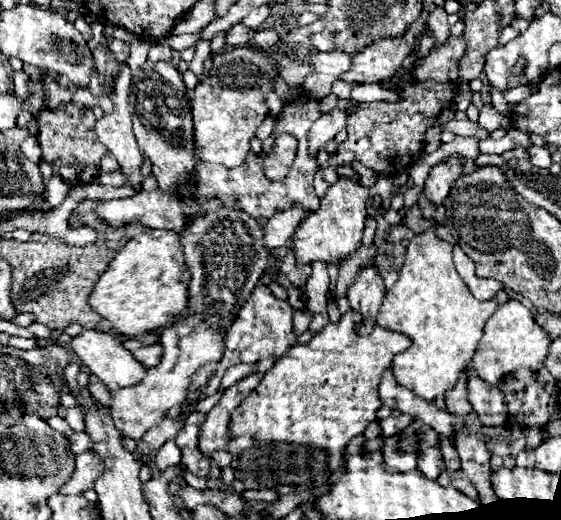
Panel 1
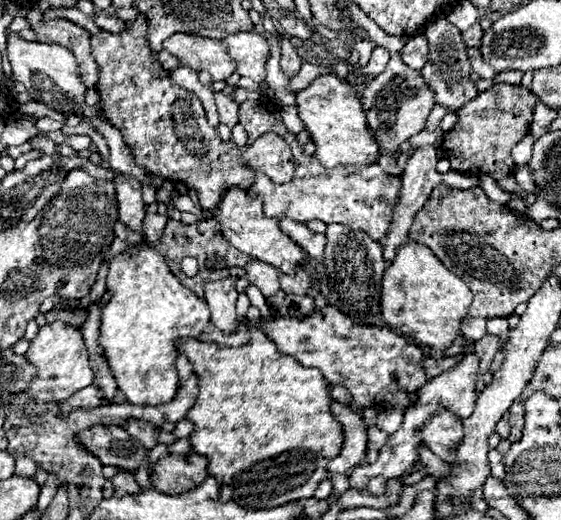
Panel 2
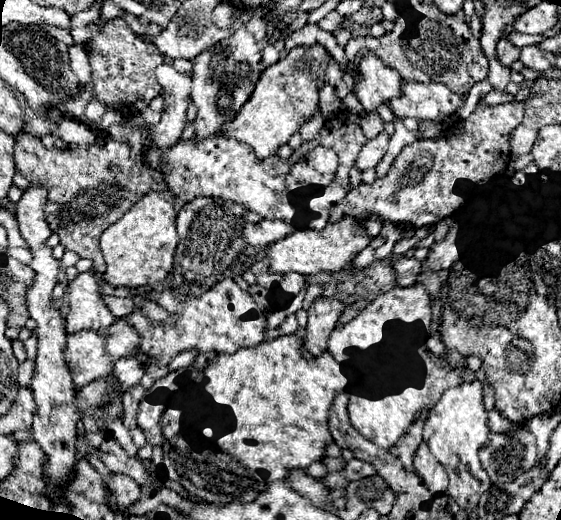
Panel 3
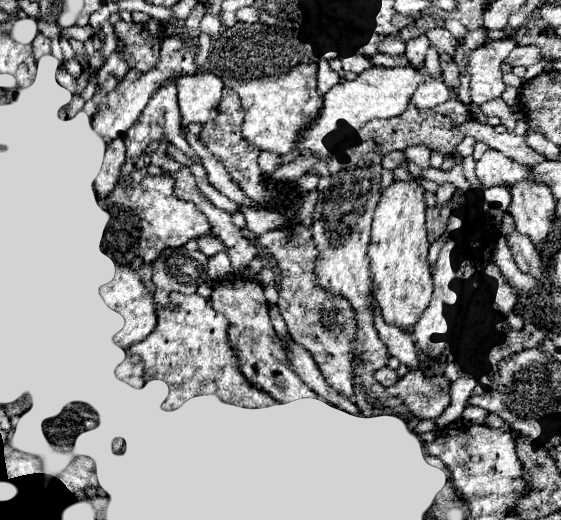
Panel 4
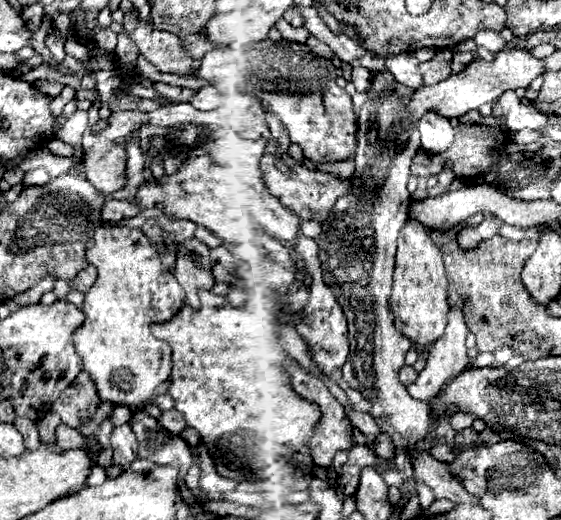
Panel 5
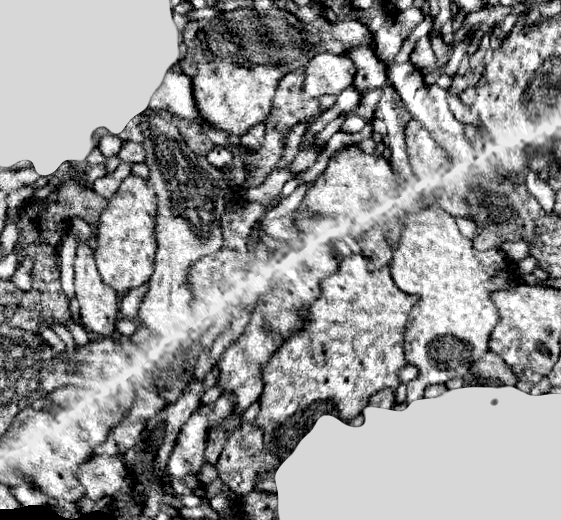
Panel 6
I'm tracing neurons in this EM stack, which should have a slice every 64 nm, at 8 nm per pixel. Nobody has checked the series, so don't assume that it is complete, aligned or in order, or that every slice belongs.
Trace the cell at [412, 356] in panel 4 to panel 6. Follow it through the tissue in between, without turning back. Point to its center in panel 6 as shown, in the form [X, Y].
[129, 306]

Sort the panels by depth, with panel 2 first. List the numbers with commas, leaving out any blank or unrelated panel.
2, 3, 1, 5, 6, 4

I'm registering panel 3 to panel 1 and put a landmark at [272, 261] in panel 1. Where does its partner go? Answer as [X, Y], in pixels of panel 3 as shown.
[252, 256]

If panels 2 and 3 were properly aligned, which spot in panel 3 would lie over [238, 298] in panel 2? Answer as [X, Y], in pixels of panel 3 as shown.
[304, 314]

